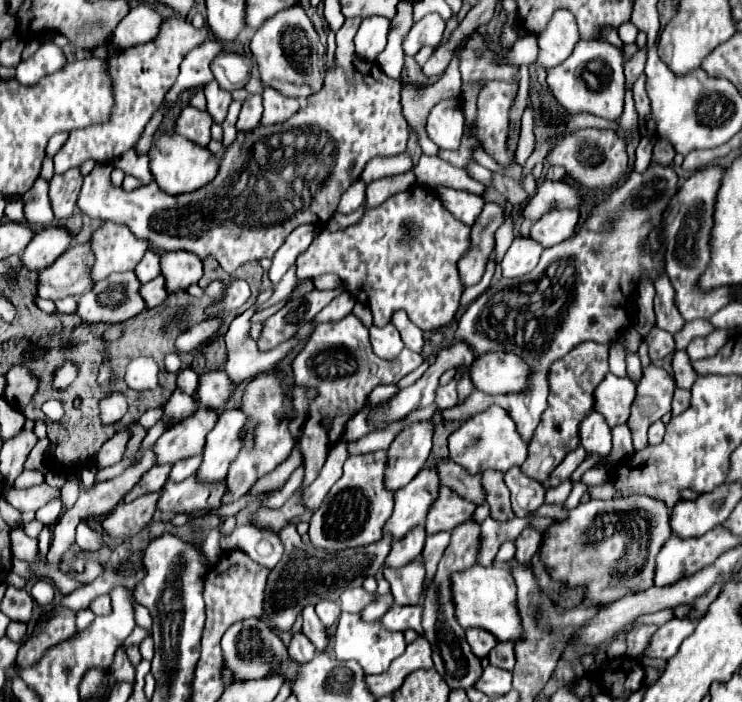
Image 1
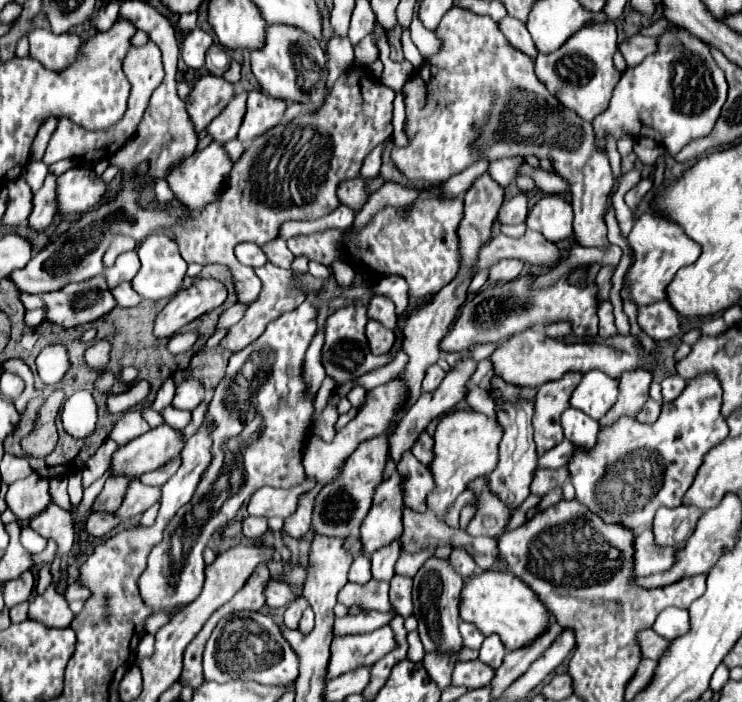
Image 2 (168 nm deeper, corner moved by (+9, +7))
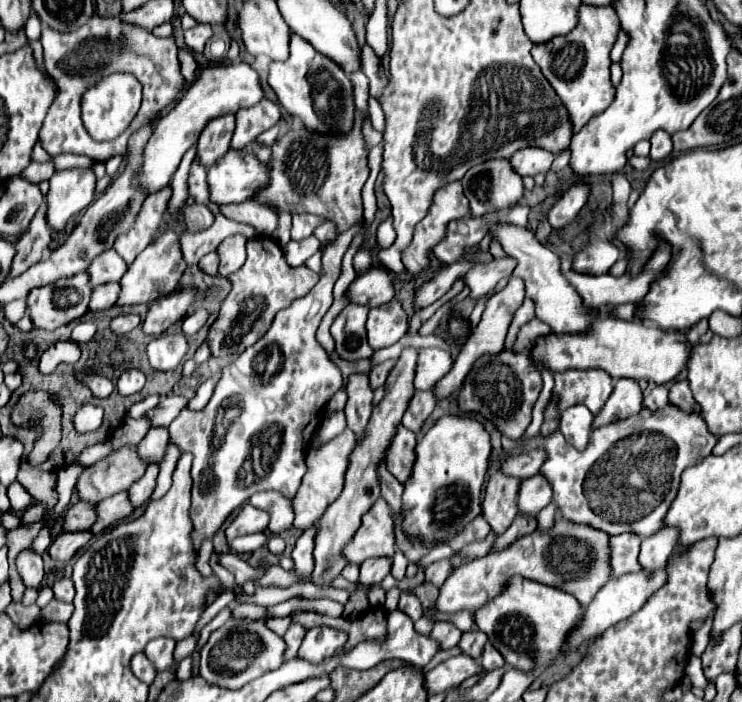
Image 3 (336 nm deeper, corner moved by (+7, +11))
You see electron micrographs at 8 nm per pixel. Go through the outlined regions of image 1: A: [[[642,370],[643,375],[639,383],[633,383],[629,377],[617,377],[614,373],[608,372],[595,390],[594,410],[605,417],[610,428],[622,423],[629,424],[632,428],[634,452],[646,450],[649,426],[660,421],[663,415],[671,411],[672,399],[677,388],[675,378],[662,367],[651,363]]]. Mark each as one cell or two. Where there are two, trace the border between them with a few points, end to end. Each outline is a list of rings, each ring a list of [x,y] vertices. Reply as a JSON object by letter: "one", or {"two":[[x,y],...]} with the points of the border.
{"A":{"two":[[636,383],[636,394],[630,407],[628,422]]}}

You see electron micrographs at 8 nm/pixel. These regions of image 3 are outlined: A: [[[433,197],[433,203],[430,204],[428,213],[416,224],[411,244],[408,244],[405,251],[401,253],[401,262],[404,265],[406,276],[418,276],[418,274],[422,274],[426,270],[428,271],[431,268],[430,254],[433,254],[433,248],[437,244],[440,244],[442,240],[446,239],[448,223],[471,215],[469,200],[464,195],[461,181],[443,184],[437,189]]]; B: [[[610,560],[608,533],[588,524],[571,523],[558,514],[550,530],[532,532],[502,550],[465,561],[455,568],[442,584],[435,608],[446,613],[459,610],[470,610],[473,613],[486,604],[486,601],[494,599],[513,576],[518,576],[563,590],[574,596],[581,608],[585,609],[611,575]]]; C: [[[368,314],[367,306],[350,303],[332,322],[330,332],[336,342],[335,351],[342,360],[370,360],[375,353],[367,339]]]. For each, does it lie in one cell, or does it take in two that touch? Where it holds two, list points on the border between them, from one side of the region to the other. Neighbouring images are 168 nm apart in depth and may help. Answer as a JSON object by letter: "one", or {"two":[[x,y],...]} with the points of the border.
{"A":"one","B":"one","C":"one"}

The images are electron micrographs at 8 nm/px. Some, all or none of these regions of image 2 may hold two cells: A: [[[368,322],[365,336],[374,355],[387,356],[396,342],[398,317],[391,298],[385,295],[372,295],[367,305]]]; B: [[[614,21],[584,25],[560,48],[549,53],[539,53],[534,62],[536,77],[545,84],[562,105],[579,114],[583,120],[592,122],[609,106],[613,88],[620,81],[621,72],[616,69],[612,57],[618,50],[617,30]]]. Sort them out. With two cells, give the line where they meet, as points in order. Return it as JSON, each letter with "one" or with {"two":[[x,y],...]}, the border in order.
{"A":{"two":[[369,319],[376,319],[387,327],[395,329]]},"B":"one"}

